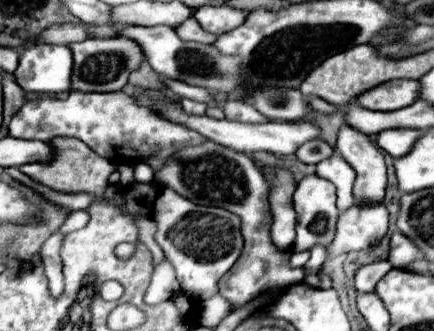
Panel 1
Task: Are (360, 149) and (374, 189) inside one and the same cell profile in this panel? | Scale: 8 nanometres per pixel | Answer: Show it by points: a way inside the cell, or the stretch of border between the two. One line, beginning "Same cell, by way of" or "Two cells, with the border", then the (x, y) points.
Same cell, by way of (369, 169)

